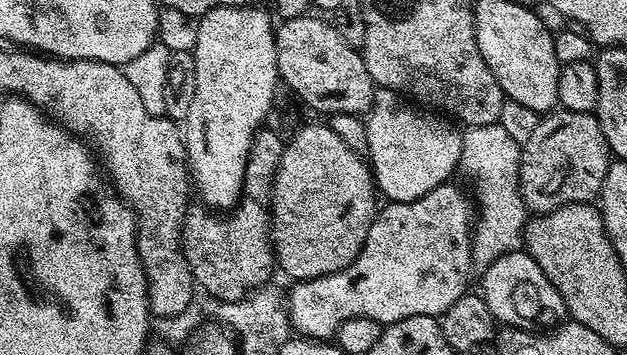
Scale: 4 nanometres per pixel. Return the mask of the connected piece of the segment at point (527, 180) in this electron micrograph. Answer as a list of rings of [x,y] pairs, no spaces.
[[[554,109],[538,119],[541,120],[534,125],[533,132],[520,144],[519,185],[526,208],[544,213],[572,203],[592,204],[601,194],[611,162],[596,114]]]

